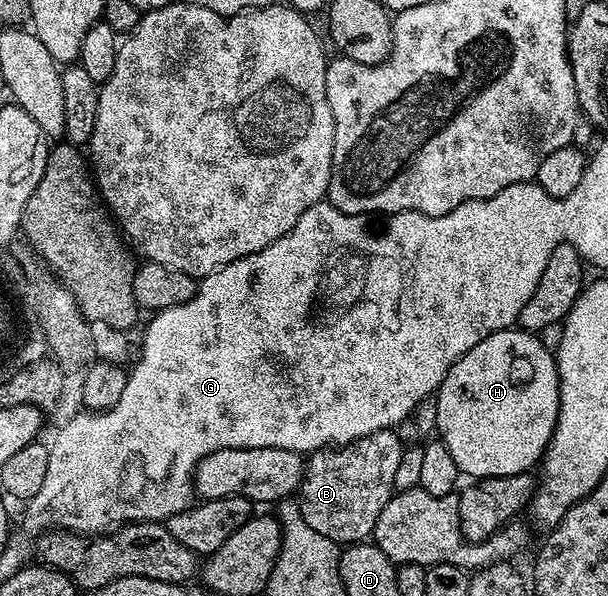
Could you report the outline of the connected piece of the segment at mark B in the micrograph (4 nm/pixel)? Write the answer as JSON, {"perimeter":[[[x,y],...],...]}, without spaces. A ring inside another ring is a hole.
{"perimeter":[[[380,430],[346,446],[312,451],[305,458],[305,475],[299,491],[303,520],[338,544],[366,541],[379,520],[379,512],[394,496],[395,472],[402,449],[396,432]]]}

